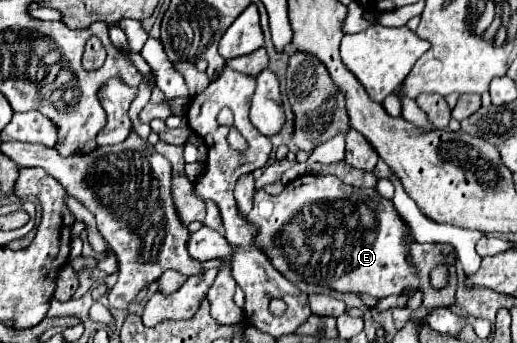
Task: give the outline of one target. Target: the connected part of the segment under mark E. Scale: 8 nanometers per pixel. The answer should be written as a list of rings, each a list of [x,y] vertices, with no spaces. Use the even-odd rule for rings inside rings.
[[[304,174],[288,182],[280,196],[270,196],[264,190],[256,190],[254,208],[248,214],[248,220],[258,228],[258,246],[264,254],[270,256],[278,272],[282,272],[290,282],[308,282],[328,286],[338,292],[352,294],[370,294],[376,298],[386,298],[390,294],[402,294],[408,286],[414,286],[424,292],[426,306],[448,306],[454,304],[458,290],[458,278],[454,270],[454,254],[450,244],[418,244],[410,240],[406,244],[406,234],[410,232],[404,220],[398,216],[394,204],[384,200],[376,190],[346,186],[336,176],[316,176]],[[406,248],[410,250],[410,260],[406,260]],[[436,264],[450,264],[450,284],[444,290],[434,290],[430,286],[428,274]]]

